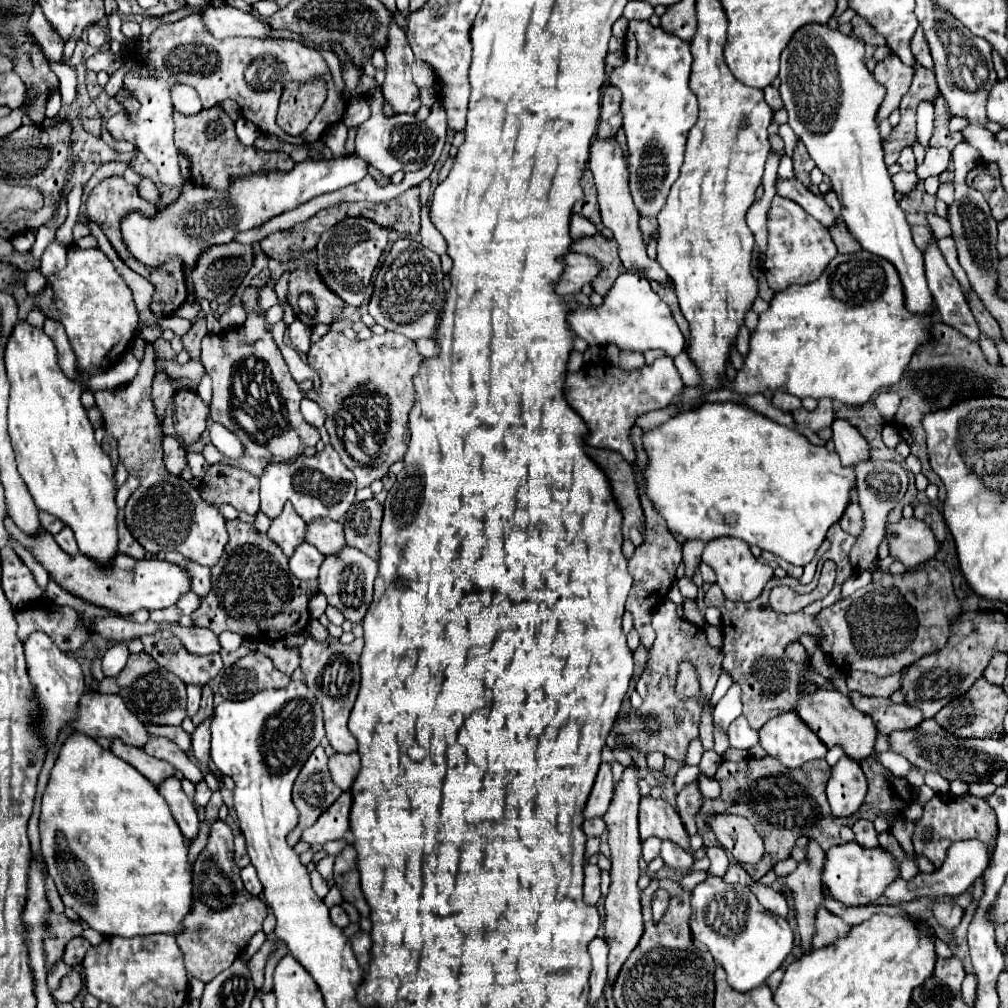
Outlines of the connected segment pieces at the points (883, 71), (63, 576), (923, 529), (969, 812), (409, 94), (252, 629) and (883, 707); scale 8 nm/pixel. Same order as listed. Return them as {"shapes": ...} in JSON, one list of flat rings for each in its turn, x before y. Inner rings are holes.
{"shapes":[[[889,55,885,57,885,61,877,63,873,77,877,83,881,83,887,93,885,99,877,111,877,121,887,119,895,109,899,109,901,97,907,93,911,79,913,79,913,67,907,67,899,61,897,55]],[[5,515,3,523,5,523,9,537,15,539,17,543,21,543,23,547,27,547,33,553,33,557,43,565,43,569,47,569,49,577,61,589,65,589,71,595,77,595,89,603,95,603,99,607,107,607,121,615,131,615,141,607,145,607,149,611,171,607,177,603,181,593,189,591,187,573,179,565,173,565,169,561,161,561,161,559,135,561,133,557,117,553,115,561,111,561,111,569,99,569,99,565,95,565,95,561,91,561,91,557,83,557,83,553,77,553,77,555,63,553,63,549,59,549,59,545,55,543,53,535,43,529,41,529,41,537,23,537,19,533,19,527,11,521,11,517]],[[917,517,901,519,895,525,889,523,885,529,885,539,889,543,889,555,903,563,907,569,927,561,939,549,939,543,933,537,929,525]],[[969,793,961,795,961,797,951,795,949,799,943,799,941,795,935,795,931,801,927,801,923,805,923,815,921,815,919,821,915,821,915,831,911,835,911,841,913,841,915,855,927,857,935,865,935,869,939,869,939,865,943,863,947,847,951,845,951,841,977,837,977,839,987,841,991,845,995,835,997,835,995,811,983,799,979,799,975,795,969,795],[925,829,933,829,933,839,927,845,923,843,923,831]],[[395,17,391,21,383,53,385,53,385,83,383,83,385,99,391,101,395,113,415,115,417,109,421,107,421,99,419,99,419,87,413,83,411,77,413,53,407,45,405,31,397,25]],[[239,519,227,521,227,533,229,533,227,549,223,551,223,557,217,561,217,565,211,567,211,593,207,597,201,597,199,609,191,615,193,625,207,627,215,635,221,635,223,631,233,631,253,639,281,639,287,633,305,629,309,623,307,603,309,595,317,593,317,579,315,583,297,579,289,571,287,557,283,555,279,545,275,545,265,533,259,533,253,525,247,525]],[[851,691,849,697,859,711,865,711,867,715,873,717,873,723,881,735,889,735,895,729,911,729,923,721,919,709,893,703,891,699,867,697,857,691]]]}

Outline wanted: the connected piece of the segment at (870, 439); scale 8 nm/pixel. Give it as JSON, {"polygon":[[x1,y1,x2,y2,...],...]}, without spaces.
{"polygon":[[865,403,861,407,845,407,843,405,835,411,837,411,837,417,851,421,853,427,857,427,857,431,865,437,865,441,871,447,871,459,887,459,887,461,897,459,897,453,893,449,885,447,885,443,881,441,883,417,879,415,879,411,875,409,873,403]]}

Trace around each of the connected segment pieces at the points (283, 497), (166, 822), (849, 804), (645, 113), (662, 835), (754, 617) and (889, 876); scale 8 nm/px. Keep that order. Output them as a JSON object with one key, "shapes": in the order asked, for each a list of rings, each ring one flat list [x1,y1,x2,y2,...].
{"shapes":[[[325,447,325,451,313,457,301,455,291,463,271,463,267,465,267,471,263,471,259,483,261,483,261,511,269,519,281,513,285,501,291,501,293,509,305,523,319,517,341,521,355,501,355,477,351,469,347,469,341,463,333,447]],[[83,733,67,737,41,799,41,853,59,895,103,935,177,933,191,909,187,845,169,805,135,767]],[[843,755,837,765,831,769,827,781,827,799,835,817,851,817,856,813,865,799,867,781,861,771,861,765]],[[649,21,639,29,639,41,625,41,625,55,625,63,611,71,609,83,623,95,621,113,631,153,629,183,633,201,641,215,657,217,671,185,679,177,687,133,697,121,697,97,689,89,693,57,687,41,653,27]],[[651,795,641,797,639,833,641,833,641,839,647,839,651,835,659,839,671,839,677,845,681,845,685,851,693,853,689,847,689,835,683,829,683,823,677,811,663,799,653,799]],[[839,523,831,525,831,529,827,531,827,541,831,541,831,547,827,551,827,557,833,559,837,563,837,579,835,585,831,589,831,593,827,597,823,597,821,601,811,603,809,607,801,609,799,613,777,613,773,611,773,607,769,605,769,591,775,585,797,585,797,581,793,577,773,577,763,593,755,599,755,601,729,601,723,597,723,591,719,589,719,585,711,585,711,589,705,593,705,605,707,607,717,607,723,615,723,635,725,635,725,669,731,673,733,681,737,681,741,685,743,691,743,715,747,717,749,725,757,731,761,729,771,717,783,713,783,711,791,711,797,697,803,693,803,689,807,689,811,683,805,677,805,669,793,661,789,661,785,657,785,647,791,641,797,641,803,633,811,633,815,639,821,637,821,629,813,623,813,617,823,609,833,605,835,601,841,599,841,583,853,575,849,561,847,561,847,553,851,549,851,545,855,543,855,537,845,533]],[[843,843,835,845,825,853,823,865,823,893,825,897,835,897,835,901,843,901,843,905,869,905,879,899,885,887,899,877,895,867,895,859,881,847,863,849,859,843]]]}

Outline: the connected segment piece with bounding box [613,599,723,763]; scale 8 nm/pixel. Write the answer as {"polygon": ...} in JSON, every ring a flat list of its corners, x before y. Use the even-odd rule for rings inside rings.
{"polygon":[[663,599,655,613,653,613,653,629,657,633,653,649,649,653,649,669,643,671,641,679,637,681,637,693,643,699,643,705,639,711,631,709,629,719,617,723,613,727,613,733,627,745,639,749,641,753,649,751,661,751,663,755,683,763,687,745,691,739,699,737,699,721,703,713,703,705,711,699,711,693,715,689,723,651,715,649,707,643,705,631,687,619,683,619,677,613,677,607,671,599],[687,661,691,665,697,665,699,673,699,697,693,699,679,699,675,693,675,681,679,673,679,665]]}

